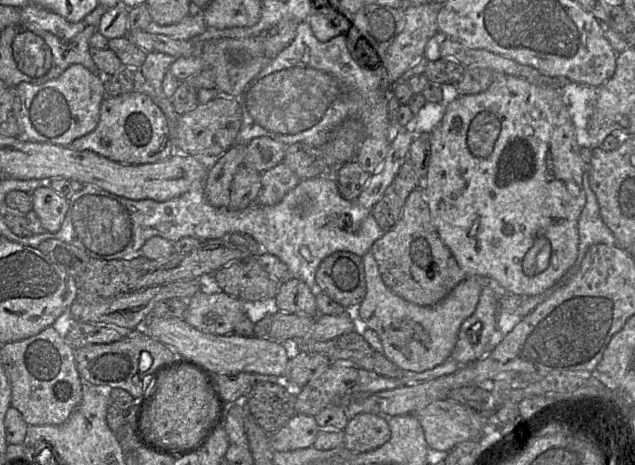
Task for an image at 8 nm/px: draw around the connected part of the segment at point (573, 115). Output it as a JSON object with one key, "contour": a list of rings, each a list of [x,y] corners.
{"contour":[[[571,81],[560,88],[560,94],[575,128],[577,144],[580,148],[590,148],[591,150],[595,147],[592,147],[587,124],[596,103],[596,89],[597,87]]]}

